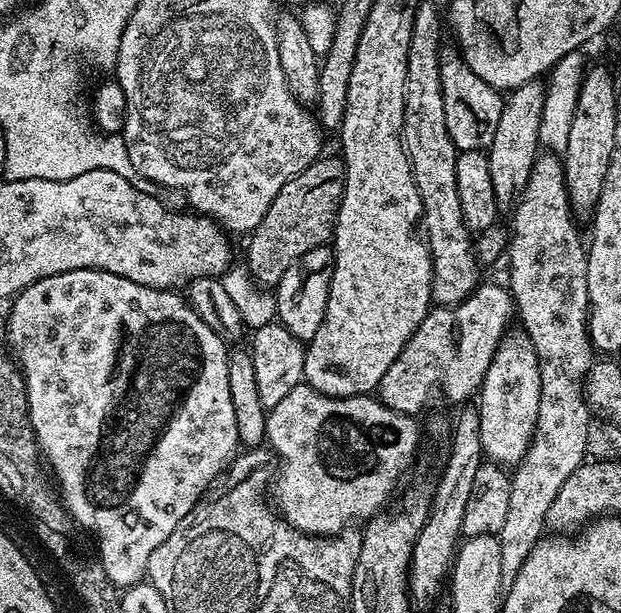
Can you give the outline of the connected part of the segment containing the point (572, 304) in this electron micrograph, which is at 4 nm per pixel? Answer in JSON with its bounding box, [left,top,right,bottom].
[498,152,595,588]

